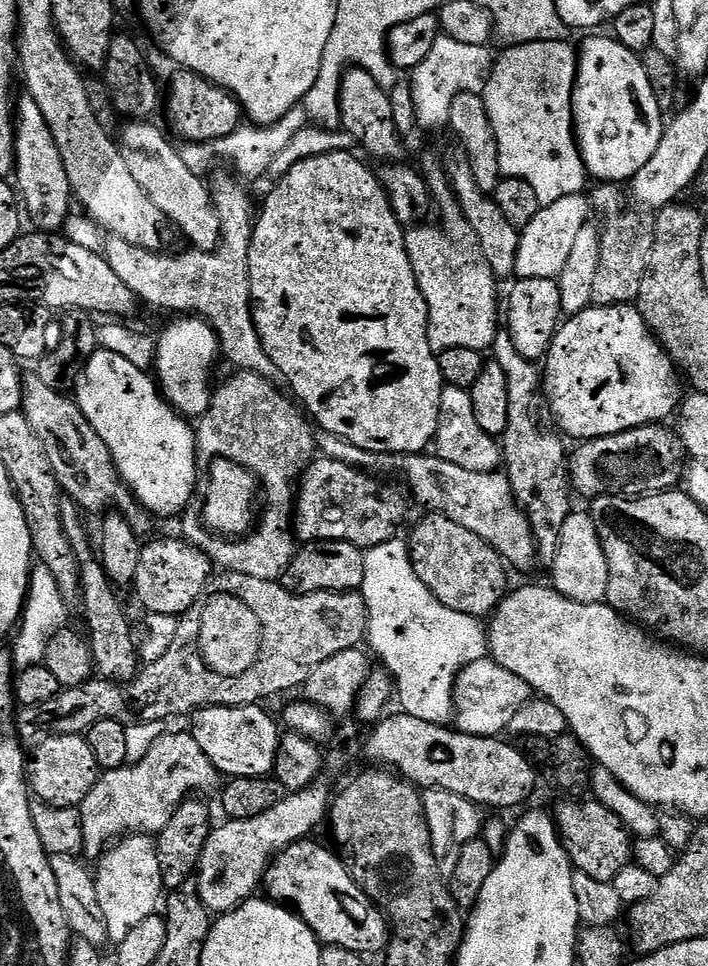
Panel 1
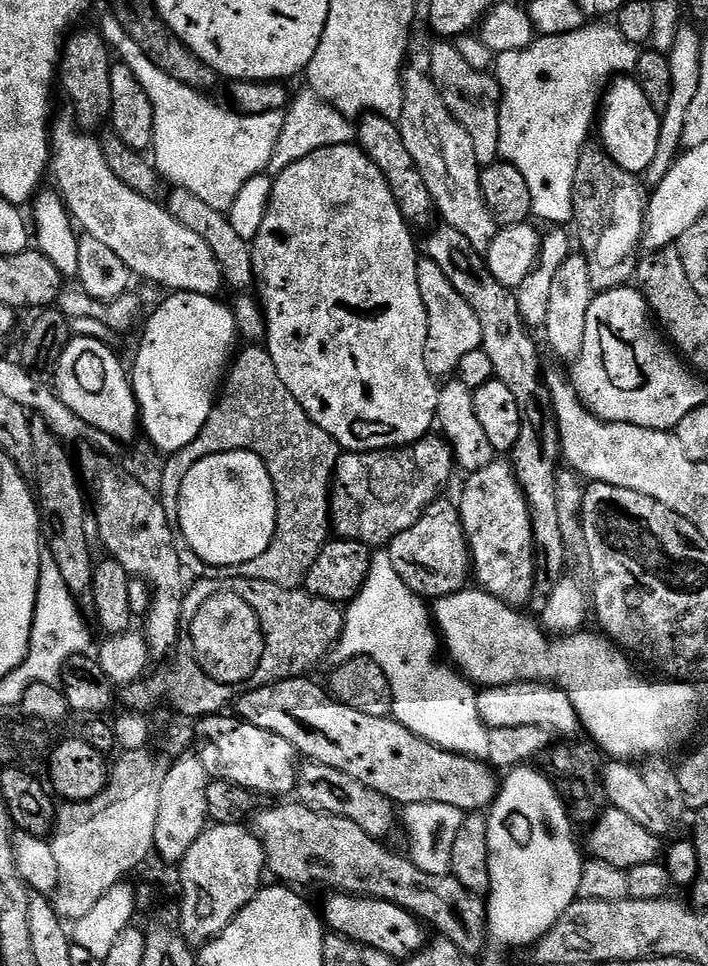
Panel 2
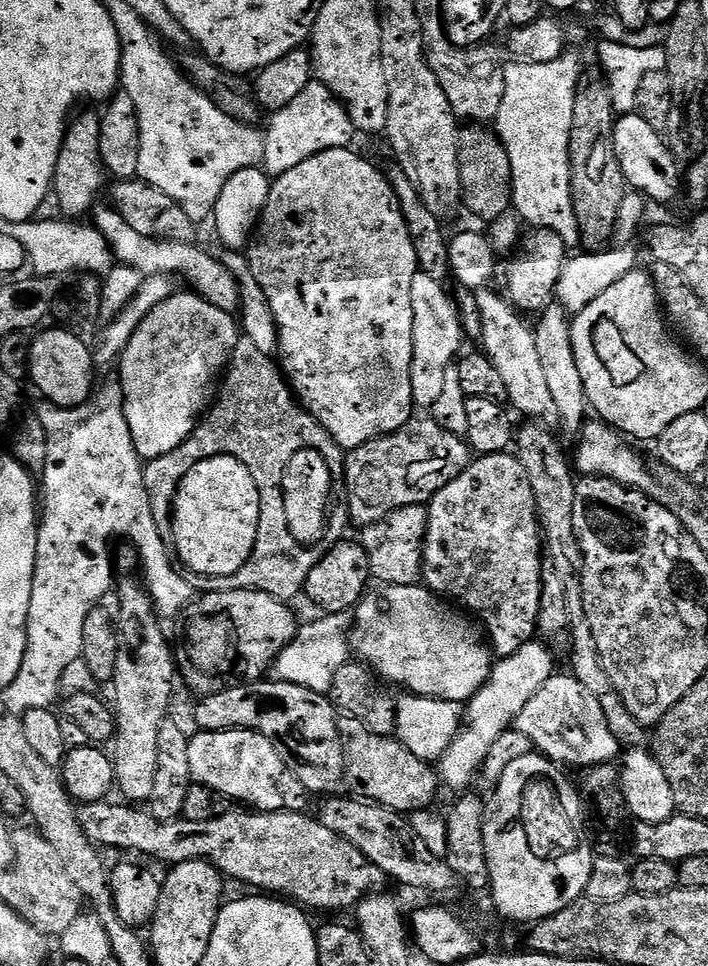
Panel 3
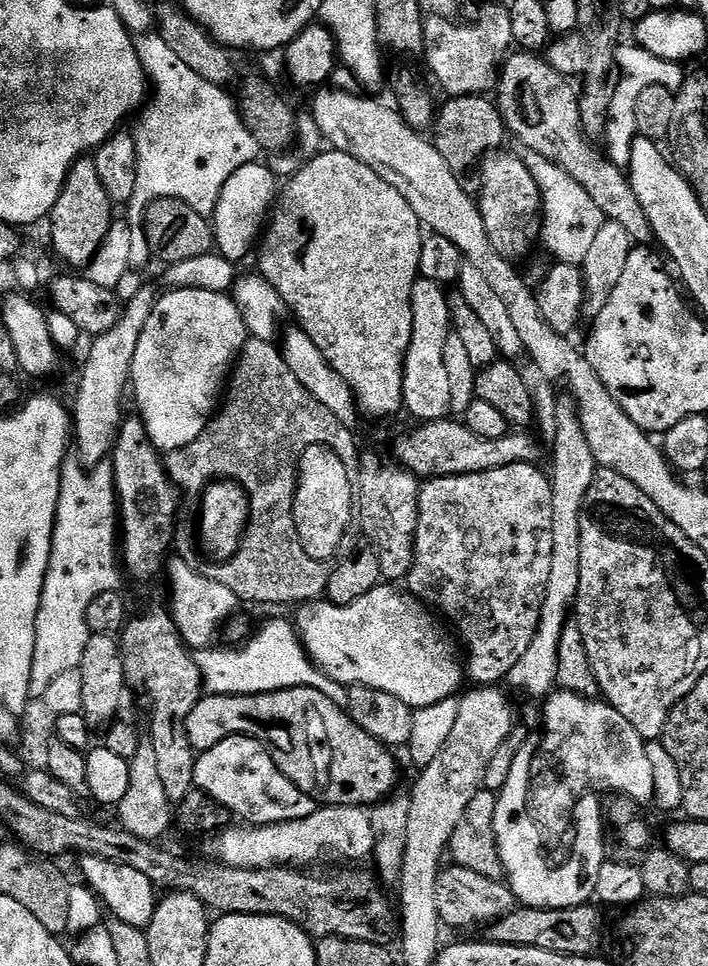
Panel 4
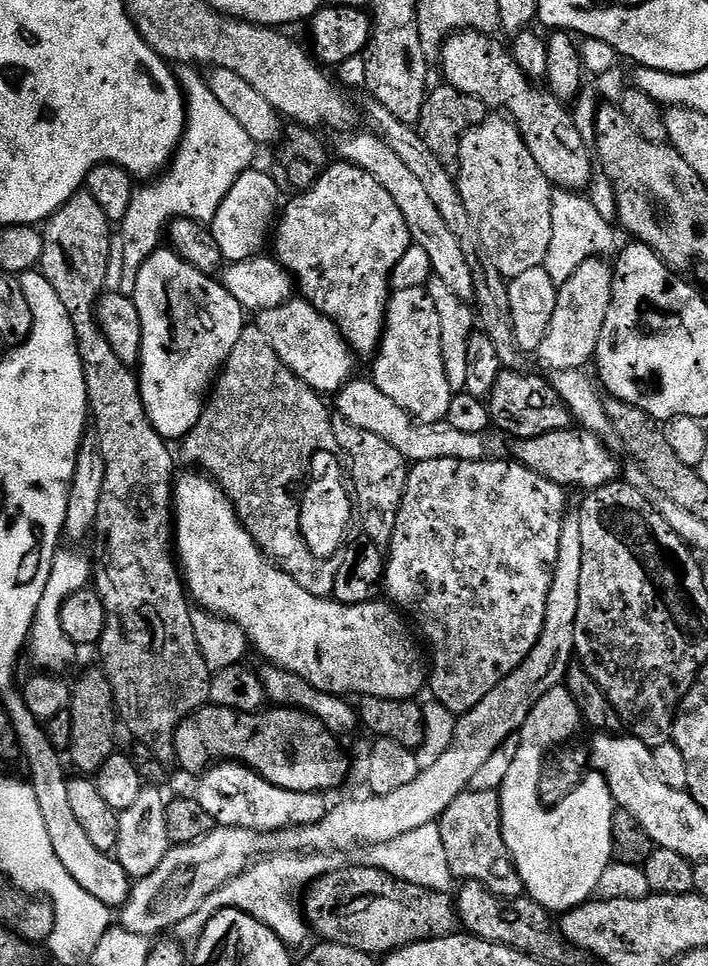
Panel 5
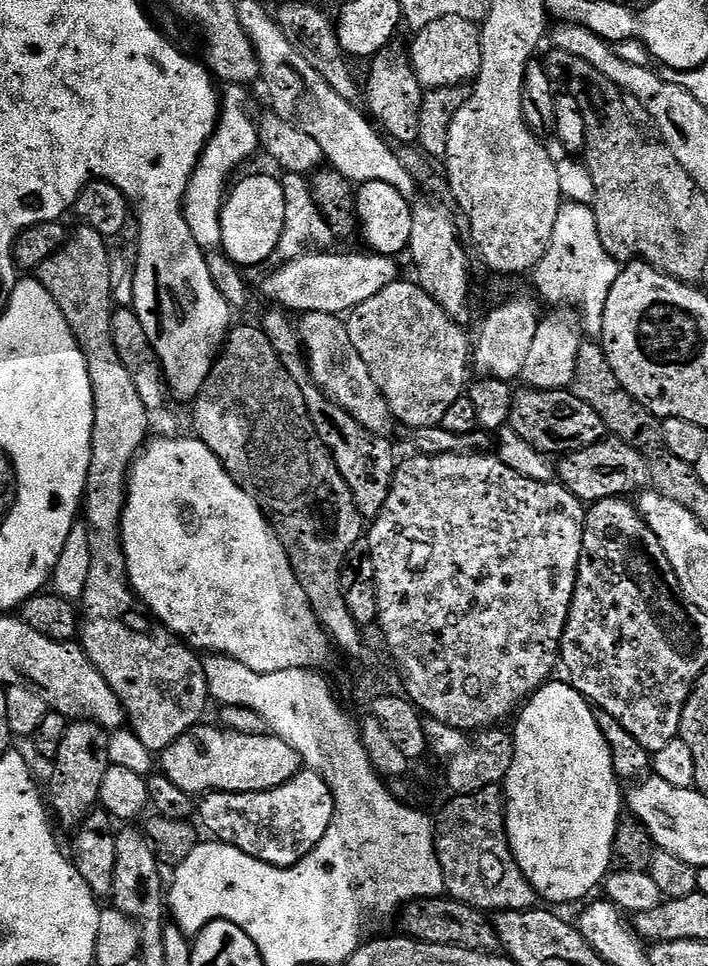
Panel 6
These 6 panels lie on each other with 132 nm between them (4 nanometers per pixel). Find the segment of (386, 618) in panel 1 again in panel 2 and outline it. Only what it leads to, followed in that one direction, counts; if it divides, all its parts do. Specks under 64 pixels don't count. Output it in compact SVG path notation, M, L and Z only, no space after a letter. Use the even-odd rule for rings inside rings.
M377 551L372 557L372 565L362 590L350 601L344 612L344 629L330 653L331 663L338 665L345 660L353 660L355 656L369 656L374 662L378 662L378 666L382 666L392 687L393 719L447 752L462 753L463 756L487 761L493 735L490 730L488 732L489 727L478 710L479 693L475 687L468 686L467 681L449 665L441 666L438 662L439 633L434 627L429 605L427 608L424 604L427 603L411 592L402 578L398 578L398 570L394 570L394 562L390 562L387 551Z

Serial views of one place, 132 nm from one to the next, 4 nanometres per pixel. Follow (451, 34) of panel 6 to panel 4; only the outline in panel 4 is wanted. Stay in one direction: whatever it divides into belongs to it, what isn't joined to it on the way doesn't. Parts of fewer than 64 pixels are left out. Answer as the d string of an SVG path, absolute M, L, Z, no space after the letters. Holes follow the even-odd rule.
M516 50L505 59L498 72L494 101L500 109L507 131L516 135L525 149L545 156L550 162L562 166L602 210L605 218L618 222L633 242L640 246L653 243L650 222L642 210L642 202L628 183L625 169L619 168L583 132L582 114L579 113L581 93L569 77L558 74L543 55Z

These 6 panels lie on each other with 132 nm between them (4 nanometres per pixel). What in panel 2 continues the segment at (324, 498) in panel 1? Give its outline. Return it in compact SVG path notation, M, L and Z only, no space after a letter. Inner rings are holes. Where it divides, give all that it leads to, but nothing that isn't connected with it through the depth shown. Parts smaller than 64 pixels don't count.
M429 434L422 440L416 441L414 444L407 445L403 448L393 448L383 452L349 452L345 451L343 455L336 461L336 470L330 485L330 528L333 533L341 540L357 540L368 545L369 549L376 550L381 546L391 544L393 538L398 534L402 534L402 530L410 530L410 526L414 526L414 522L418 522L418 518L425 512L429 504L435 502L441 495L440 492L448 484L448 479L452 476L452 468L454 469L454 459L452 448L448 441L436 434Z

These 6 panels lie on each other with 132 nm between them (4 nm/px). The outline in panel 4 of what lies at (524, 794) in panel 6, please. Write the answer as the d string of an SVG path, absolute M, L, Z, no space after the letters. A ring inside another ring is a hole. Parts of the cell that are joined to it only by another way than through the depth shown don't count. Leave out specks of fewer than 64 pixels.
M528 739L522 750L518 750L518 758L514 758L510 778L506 778L506 786L496 797L494 834L506 873L506 883L523 907L573 908L589 903L595 897L598 874L606 863L601 797L585 794L584 804L580 804L580 844L576 844L578 854L572 868L568 868L568 872L548 872L548 868L544 868L544 860L540 860L540 848L536 848L536 828L532 828L524 811L524 780L528 780L529 759L536 743L535 739Z

